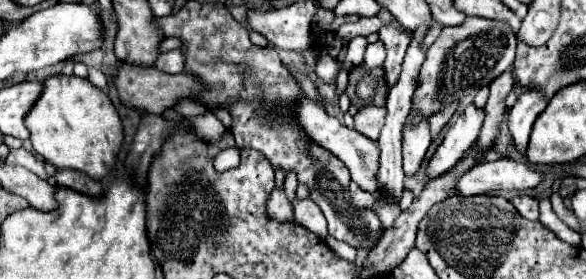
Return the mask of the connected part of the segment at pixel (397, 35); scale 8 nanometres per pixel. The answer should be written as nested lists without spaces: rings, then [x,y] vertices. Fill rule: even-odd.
[[[392,19],[390,23],[386,23],[380,29],[380,39],[386,45],[386,61],[384,61],[384,71],[386,71],[386,79],[390,83],[390,87],[394,85],[394,81],[398,81],[400,75],[400,65],[406,53],[406,47],[410,43],[410,33],[396,21]]]

